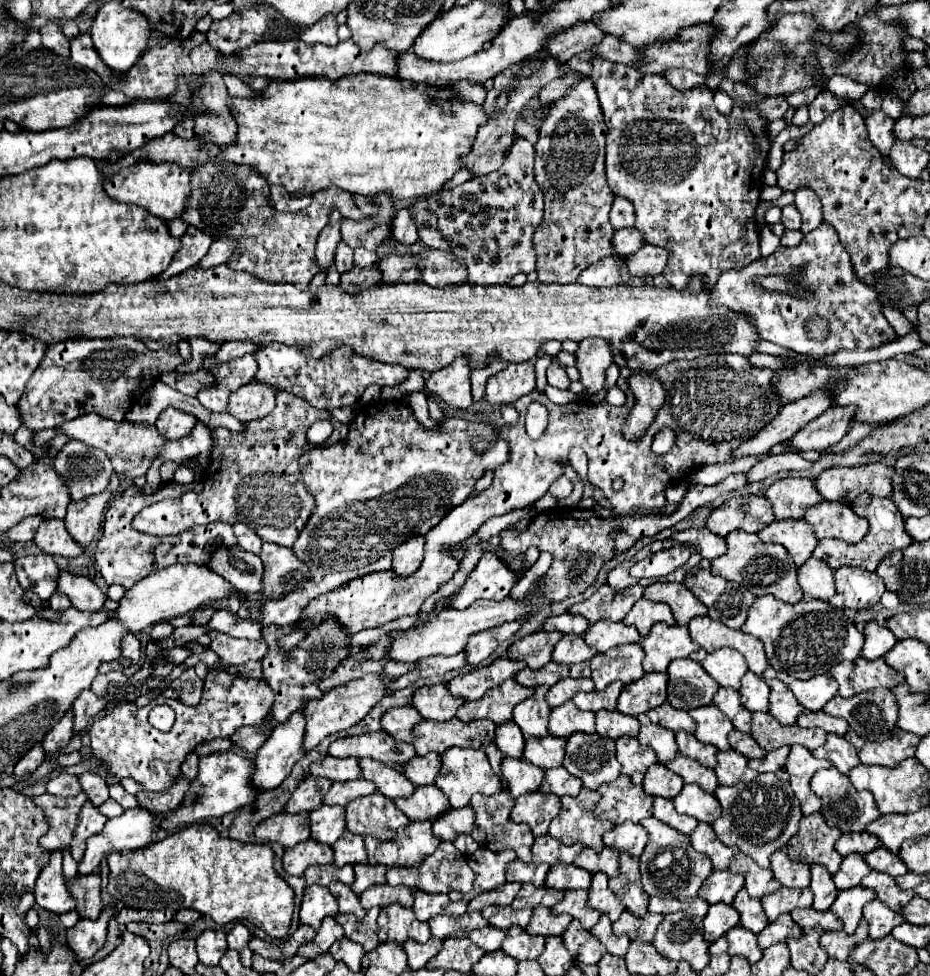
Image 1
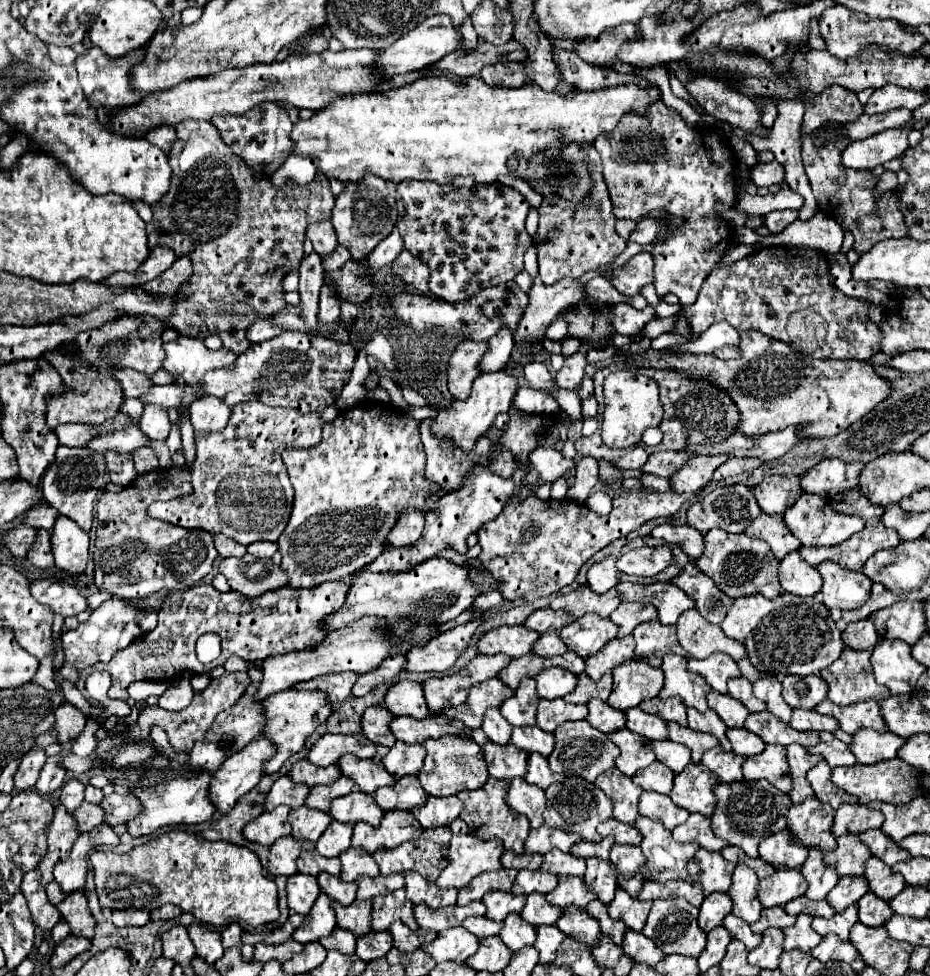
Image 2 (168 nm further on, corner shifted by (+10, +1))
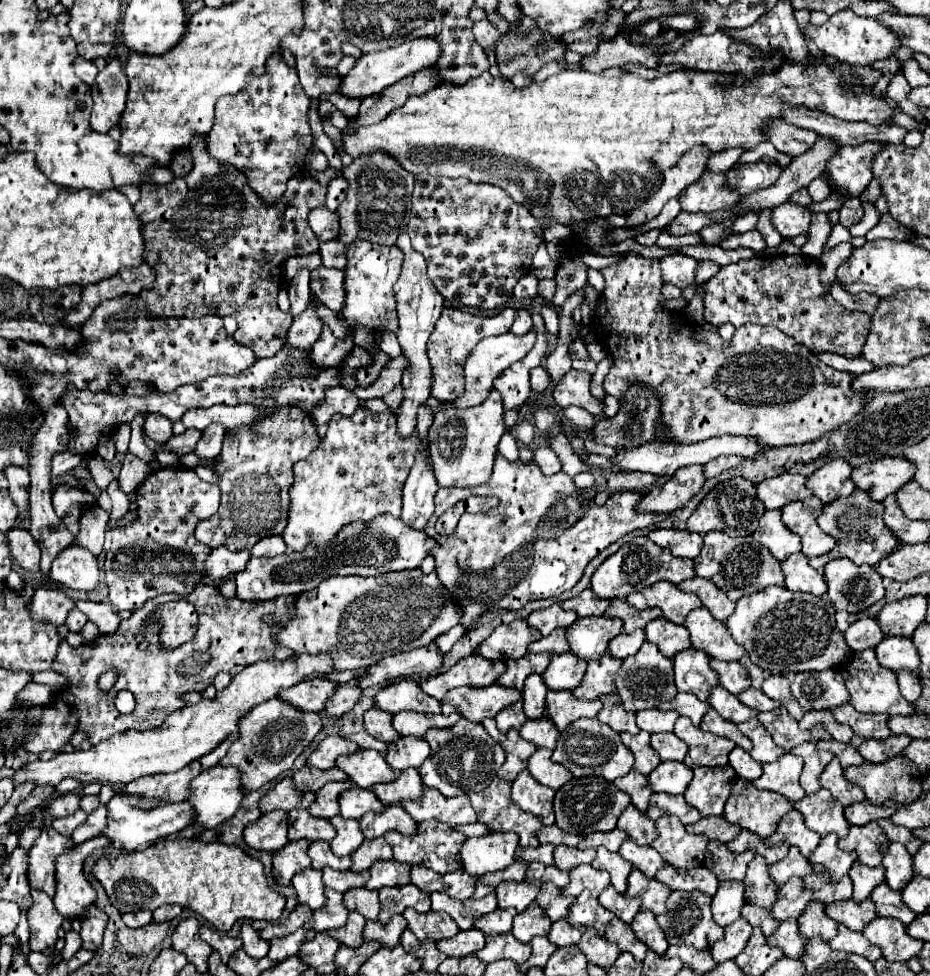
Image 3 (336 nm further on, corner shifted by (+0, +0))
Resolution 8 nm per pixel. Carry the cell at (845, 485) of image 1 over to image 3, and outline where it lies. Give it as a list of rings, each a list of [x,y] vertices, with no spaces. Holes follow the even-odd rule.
[[[834,459],[826,463],[806,481],[806,487],[822,499],[822,503],[832,503],[838,497],[848,497],[856,485],[852,481],[852,467],[844,459]]]

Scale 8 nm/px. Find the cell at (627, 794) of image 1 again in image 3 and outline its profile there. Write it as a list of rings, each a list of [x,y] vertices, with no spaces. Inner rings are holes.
[[[632,769],[632,771],[628,771],[628,775],[614,779],[614,785],[616,785],[620,791],[624,791],[624,793],[630,795],[632,805],[634,805],[640,813],[646,811],[648,799],[650,799],[650,795],[652,795],[652,789],[648,787],[648,781],[646,781],[644,775],[640,775],[638,771]]]

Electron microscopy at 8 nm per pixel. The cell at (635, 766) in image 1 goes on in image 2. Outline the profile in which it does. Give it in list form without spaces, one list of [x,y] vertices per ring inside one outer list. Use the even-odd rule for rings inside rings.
[[[622,728],[608,734],[608,738],[620,748],[616,768],[622,770],[626,776],[634,776],[638,770],[650,766],[656,760],[652,742],[648,738],[642,738],[642,734],[634,734],[628,728]]]

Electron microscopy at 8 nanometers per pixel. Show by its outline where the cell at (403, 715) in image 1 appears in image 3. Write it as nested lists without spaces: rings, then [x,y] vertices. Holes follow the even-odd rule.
[[[374,707],[372,711],[366,711],[364,727],[372,737],[376,737],[376,739],[380,739],[384,743],[394,743],[396,739],[400,739],[400,735],[392,727],[392,715],[378,709],[378,707]]]

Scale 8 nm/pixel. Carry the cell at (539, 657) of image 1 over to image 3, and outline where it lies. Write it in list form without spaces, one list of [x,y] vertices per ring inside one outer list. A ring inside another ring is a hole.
[[[516,619],[508,625],[498,625],[478,647],[478,653],[486,659],[520,659],[528,653],[528,645],[540,637],[540,631],[530,627],[524,619]]]

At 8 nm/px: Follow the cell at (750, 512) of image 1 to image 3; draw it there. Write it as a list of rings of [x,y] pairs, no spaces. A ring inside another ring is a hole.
[[[734,477],[718,483],[694,509],[688,519],[688,531],[706,535],[710,531],[724,531],[732,537],[748,537],[758,529],[758,519],[764,513],[764,503],[756,497],[756,487],[742,477]]]

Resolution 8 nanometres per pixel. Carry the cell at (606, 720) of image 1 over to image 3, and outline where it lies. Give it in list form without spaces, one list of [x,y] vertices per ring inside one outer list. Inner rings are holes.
[[[616,693],[614,695],[602,695],[600,701],[604,703],[604,707],[598,713],[598,721],[600,723],[610,725],[618,733],[628,731],[628,733],[636,735],[640,731],[638,725],[636,725],[636,721],[634,721],[634,713],[624,711],[624,707],[620,703],[620,697]]]

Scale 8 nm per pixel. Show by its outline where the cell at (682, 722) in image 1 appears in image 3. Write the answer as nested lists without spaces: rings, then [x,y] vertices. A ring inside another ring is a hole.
[[[678,693],[672,701],[662,703],[660,709],[672,709],[672,711],[684,715],[684,717],[690,717],[692,723],[698,727],[700,721],[702,721],[702,715],[710,709],[710,705],[708,703],[702,703],[700,699],[696,699],[690,693]]]

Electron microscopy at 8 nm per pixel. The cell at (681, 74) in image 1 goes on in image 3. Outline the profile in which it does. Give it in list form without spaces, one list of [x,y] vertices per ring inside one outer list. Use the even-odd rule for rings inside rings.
[[[772,119],[768,129],[762,131],[762,133],[778,151],[790,153],[792,157],[802,155],[804,151],[808,151],[812,147],[812,143],[816,141],[816,137],[818,137],[816,131],[794,127],[790,123],[786,123],[784,119]]]

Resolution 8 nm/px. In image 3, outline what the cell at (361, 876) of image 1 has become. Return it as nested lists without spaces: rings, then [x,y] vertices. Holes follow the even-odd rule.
[[[384,837],[380,839],[364,839],[364,843],[358,847],[356,853],[352,853],[352,871],[360,873],[370,869],[376,861],[390,861],[392,859],[392,847],[384,843]]]

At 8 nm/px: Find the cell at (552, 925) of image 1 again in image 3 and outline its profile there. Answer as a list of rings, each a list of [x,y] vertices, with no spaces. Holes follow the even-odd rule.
[[[544,883],[542,891],[536,897],[536,903],[542,907],[542,911],[552,919],[564,919],[568,915],[568,909],[574,899],[568,899],[560,893],[560,889],[554,883]]]

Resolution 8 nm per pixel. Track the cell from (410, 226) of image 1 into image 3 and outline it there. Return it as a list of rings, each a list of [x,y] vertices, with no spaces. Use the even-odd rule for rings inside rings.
[[[360,241],[360,243],[346,245],[346,257],[348,257],[346,305],[342,309],[346,321],[350,325],[354,325],[354,323],[366,325],[372,331],[386,329],[386,331],[396,333],[398,319],[396,319],[396,299],[394,299],[392,285],[396,283],[396,279],[400,275],[404,253],[396,245],[386,247],[386,245],[374,245],[368,241]]]

